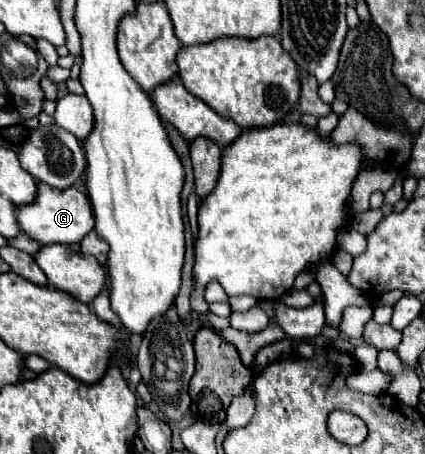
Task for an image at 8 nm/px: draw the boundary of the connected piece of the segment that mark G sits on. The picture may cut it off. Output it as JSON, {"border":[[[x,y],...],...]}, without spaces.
{"border":[[[36,182],[36,200],[32,204],[18,206],[16,218],[20,232],[40,244],[78,244],[94,228],[92,206],[82,186],[70,186],[60,190],[44,182]]]}

